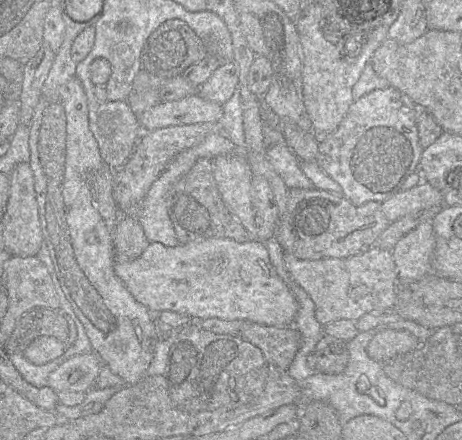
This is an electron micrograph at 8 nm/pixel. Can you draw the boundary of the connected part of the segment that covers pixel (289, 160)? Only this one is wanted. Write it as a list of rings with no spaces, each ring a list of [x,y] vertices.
[[[271,143],[266,148],[266,155],[274,170],[290,188],[315,188],[301,168],[301,160],[289,148],[287,143]]]

